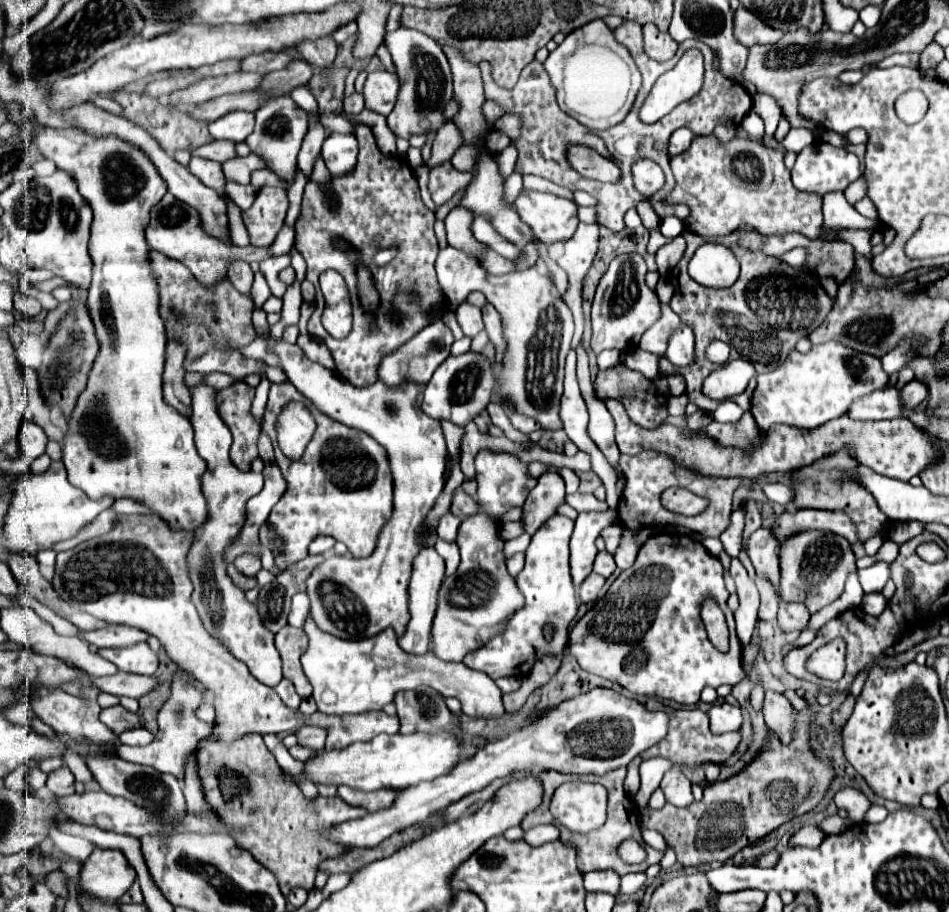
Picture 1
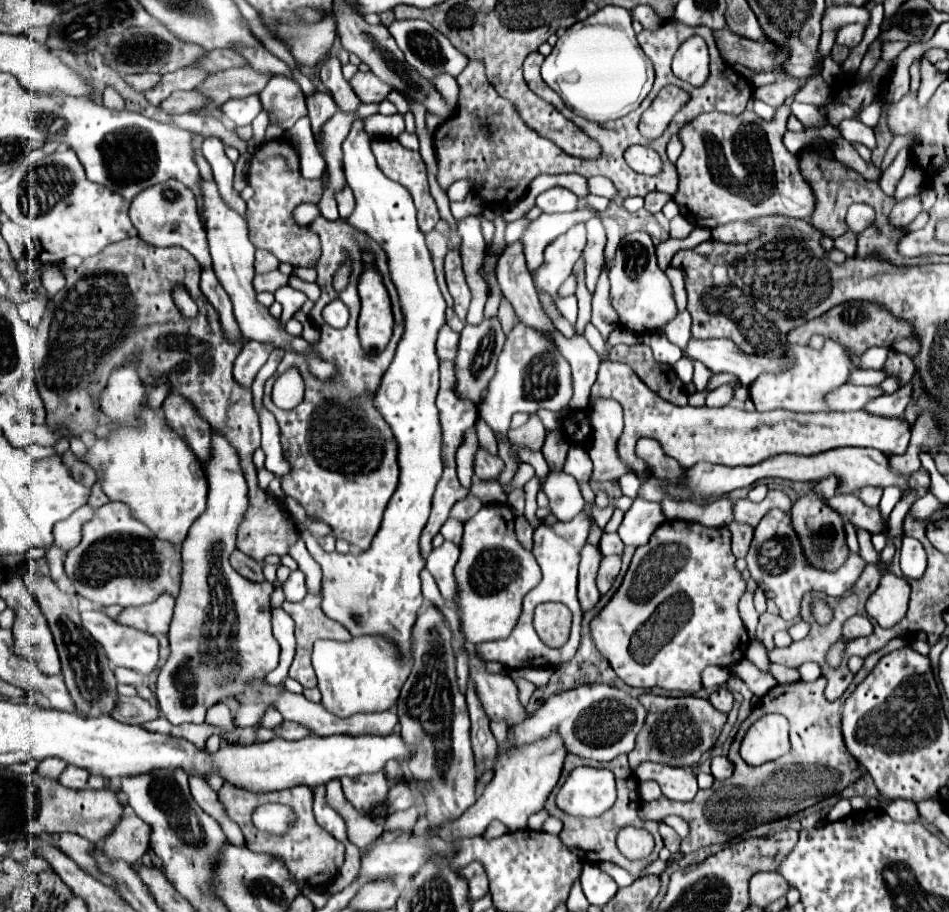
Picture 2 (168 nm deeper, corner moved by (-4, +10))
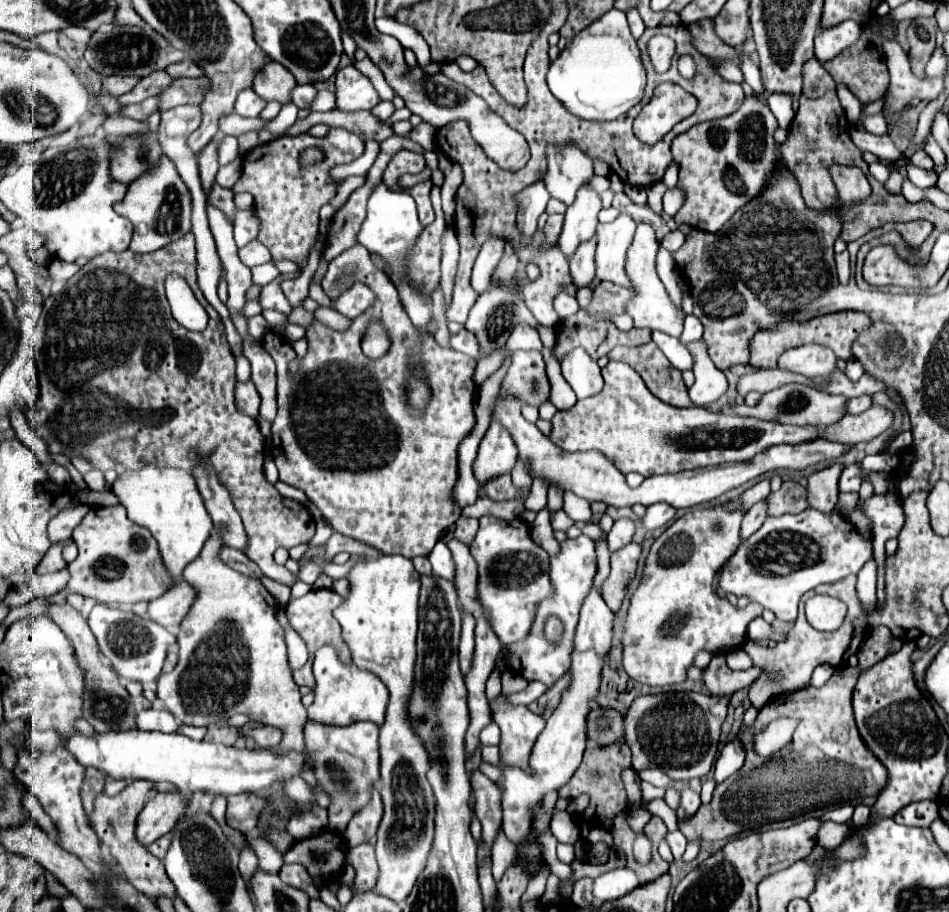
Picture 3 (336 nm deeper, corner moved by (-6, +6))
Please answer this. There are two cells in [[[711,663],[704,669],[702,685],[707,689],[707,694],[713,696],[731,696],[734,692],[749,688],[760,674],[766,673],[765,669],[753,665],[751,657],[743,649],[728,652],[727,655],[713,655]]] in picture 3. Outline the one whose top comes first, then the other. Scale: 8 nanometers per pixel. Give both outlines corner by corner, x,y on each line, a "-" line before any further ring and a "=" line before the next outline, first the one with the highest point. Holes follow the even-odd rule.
737,649
728,652
726,655
726,664
730,670
741,671
743,669
749,670
749,668
752,668
753,661
751,660
751,657
743,651
743,649
=
713,655
712,658
711,663
704,669
702,685
706,687
707,694
713,696
731,696
742,688
748,689
760,674
766,673
765,669
754,665
749,670
730,670
726,664
726,655

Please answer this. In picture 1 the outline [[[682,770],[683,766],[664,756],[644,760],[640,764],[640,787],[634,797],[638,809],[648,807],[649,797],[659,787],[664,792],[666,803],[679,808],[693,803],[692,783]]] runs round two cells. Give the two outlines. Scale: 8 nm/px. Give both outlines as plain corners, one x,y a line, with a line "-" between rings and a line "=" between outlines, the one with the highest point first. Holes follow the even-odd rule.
654,756
640,764
640,787
634,797
639,810
648,807
649,797
660,787
664,774
678,766
678,763
664,756
=
683,766
672,768
664,774
660,788
664,792
666,803
671,803
679,808
686,807
693,803
692,783
685,775

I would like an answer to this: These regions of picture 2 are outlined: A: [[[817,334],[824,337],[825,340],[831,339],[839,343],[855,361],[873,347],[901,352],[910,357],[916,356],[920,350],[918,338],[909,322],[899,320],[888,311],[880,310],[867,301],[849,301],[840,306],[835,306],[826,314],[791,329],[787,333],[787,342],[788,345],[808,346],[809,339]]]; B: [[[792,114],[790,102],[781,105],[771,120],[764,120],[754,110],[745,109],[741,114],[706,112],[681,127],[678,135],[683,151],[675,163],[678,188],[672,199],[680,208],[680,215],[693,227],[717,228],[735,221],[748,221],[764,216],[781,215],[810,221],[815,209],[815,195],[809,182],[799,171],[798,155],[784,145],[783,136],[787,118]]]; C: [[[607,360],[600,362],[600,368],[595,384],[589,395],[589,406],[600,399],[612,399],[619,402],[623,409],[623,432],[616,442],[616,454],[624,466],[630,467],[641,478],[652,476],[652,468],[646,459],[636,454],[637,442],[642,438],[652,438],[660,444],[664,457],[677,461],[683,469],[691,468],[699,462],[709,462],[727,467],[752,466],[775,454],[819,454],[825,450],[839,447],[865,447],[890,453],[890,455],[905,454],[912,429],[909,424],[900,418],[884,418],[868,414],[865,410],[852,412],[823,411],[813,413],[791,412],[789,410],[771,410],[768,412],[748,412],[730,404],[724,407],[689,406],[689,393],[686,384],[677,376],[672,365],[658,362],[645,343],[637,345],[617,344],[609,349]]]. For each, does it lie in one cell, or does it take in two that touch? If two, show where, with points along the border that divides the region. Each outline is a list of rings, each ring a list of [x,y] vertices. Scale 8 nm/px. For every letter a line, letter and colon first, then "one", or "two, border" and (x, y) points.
A: one
B: one
C: two, border (608, 359), (625, 361), (634, 373), (661, 397), (676, 405), (687, 405)

